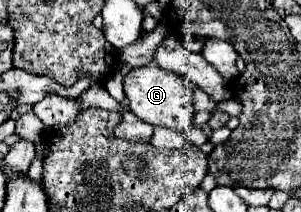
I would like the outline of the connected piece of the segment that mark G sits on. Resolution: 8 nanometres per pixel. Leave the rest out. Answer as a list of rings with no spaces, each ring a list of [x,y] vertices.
[[[156,65],[136,67],[124,77],[124,93],[128,97],[130,111],[150,125],[166,125],[180,131],[190,131],[194,127],[192,91],[182,75],[168,73]]]

